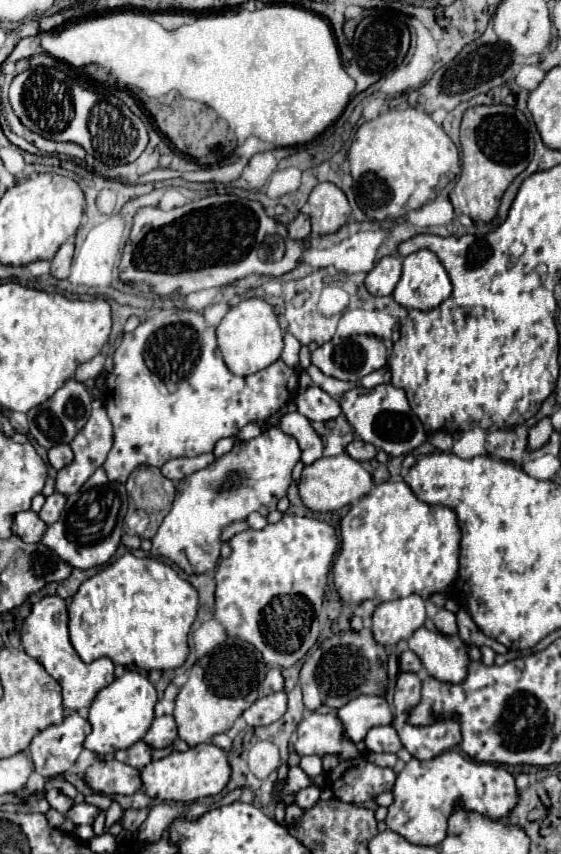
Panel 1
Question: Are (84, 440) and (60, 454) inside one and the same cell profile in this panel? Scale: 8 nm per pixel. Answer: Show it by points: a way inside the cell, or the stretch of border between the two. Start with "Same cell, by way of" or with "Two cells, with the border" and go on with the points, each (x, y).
Two cells, with the border (58, 472), (65, 465), (68, 465), (72, 461), (72, 456), (74, 456), (74, 453), (71, 449), (70, 444)

